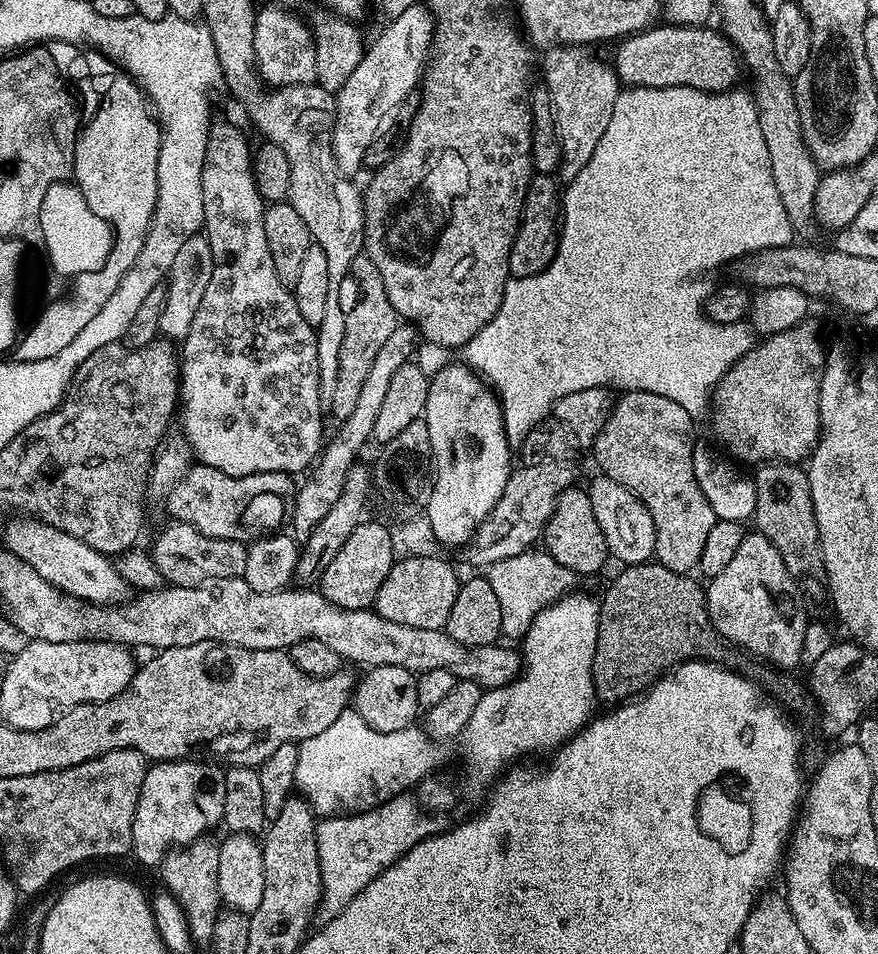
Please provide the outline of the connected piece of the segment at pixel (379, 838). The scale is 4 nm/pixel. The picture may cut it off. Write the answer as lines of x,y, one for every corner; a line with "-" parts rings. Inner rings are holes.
401,794
382,802
377,808
371,808
365,812
357,812
350,816
329,816
321,819
316,826
318,842
318,866
322,874
322,894
320,895
320,906
318,916
321,921
333,920
337,914
348,905
354,897
362,894
382,870
386,870
398,858
402,858
418,842
426,838
436,836
440,832
445,832
454,823
451,815
431,816
428,812
420,811
415,795

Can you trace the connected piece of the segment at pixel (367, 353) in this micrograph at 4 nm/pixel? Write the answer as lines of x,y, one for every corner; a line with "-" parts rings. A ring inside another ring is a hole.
366,254
354,258
350,276
353,281
356,279
360,283
360,297
356,305
353,308
351,305
346,312
346,334
342,337
342,354
338,357
338,383
330,405
330,412
336,415
337,421
350,418
370,365
374,363
378,350
390,338
390,334
394,334
398,323
394,306
390,306
390,298
386,298
386,286
382,286
382,274
378,274
378,266
374,266

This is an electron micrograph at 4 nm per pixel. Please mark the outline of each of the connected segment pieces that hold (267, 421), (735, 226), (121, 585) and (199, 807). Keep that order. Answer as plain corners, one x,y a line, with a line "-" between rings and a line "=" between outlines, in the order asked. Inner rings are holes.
216,122
208,132
206,158
202,162
202,210
204,211
202,232
210,242
214,270
210,274
210,283
206,286
206,294
202,298
202,303
194,313
194,322
190,322
190,334
186,334
178,352
180,362
178,424
180,420
180,428
184,431
182,439
188,445
191,455
199,463
214,466
214,470
222,470
222,474
231,476
262,474
263,472
297,474
296,472
302,471
304,467
307,469
319,457
320,449
326,440
322,412
324,410
320,403
320,387
318,386
318,342
316,341
316,329
308,325
306,318
302,318
302,313
298,311
296,300
290,289
282,286
282,282
278,282
278,274
274,271
274,258
270,258
270,246
266,242
266,226
264,225
266,202
256,189
256,180
252,177
252,152
250,148
247,149
247,146
247,138
232,124
=
682,86
669,88
633,88
625,87
621,91
618,102
614,102
614,114
598,141
597,148
590,162
582,166
582,170
567,181
562,192
562,219
558,224
556,253
546,266
544,272
537,276
517,276
510,278
504,287
502,304
498,306
498,314
475,336
466,346
467,363
479,370
486,377
487,383
494,389
499,401
500,411
504,413
504,433
510,442
519,442
538,426
538,422
549,419
553,415
558,398
566,398
566,394
574,394
578,390
606,388
623,390
624,392
649,392
662,394
662,398
670,398
670,402
678,402
686,414
693,418
707,413
712,399
712,390
728,373
730,366
738,362
752,349
754,332
747,323
719,324
704,313
704,304
714,291
706,277
719,270
723,264
749,256
751,252
761,252
767,248
781,248
793,243
794,233
786,218
786,210
782,206
782,198
778,198
778,186
774,186
774,174
770,170
770,154
766,154
766,138
762,138
762,126
758,118
756,101
741,90
727,92
703,92
=
12,518
4,528
3,547
13,552
26,566
34,566
46,582
71,596
77,602
99,604
101,606
120,606
129,599
130,585
124,581
109,557
103,556
86,542
58,530
41,520
31,518
=
185,758
161,760
142,778
138,806
134,810
131,855
146,867
155,869
177,846
187,846
205,835
207,828
219,825
226,806
225,769
219,763

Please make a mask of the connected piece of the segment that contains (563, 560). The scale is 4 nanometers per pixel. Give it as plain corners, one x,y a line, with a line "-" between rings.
573,486
560,494
548,519
548,525
544,527
542,544
549,555
580,578
602,571
604,563
609,563
602,526
598,526
598,518
594,518
594,506
590,506
590,498
583,487

